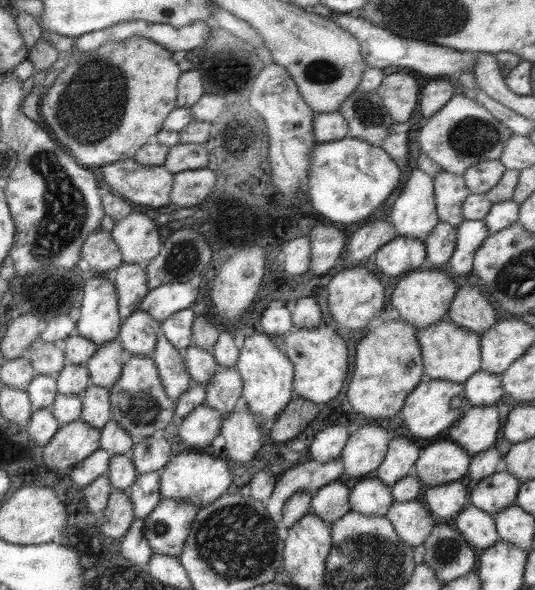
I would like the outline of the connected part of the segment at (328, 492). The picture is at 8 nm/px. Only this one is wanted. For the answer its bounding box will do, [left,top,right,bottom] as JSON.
[311,479,351,525]

